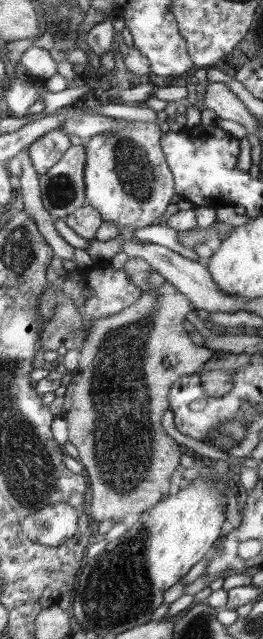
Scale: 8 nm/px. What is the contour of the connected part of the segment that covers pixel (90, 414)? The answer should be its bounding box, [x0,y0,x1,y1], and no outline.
[60,283,212,523]

